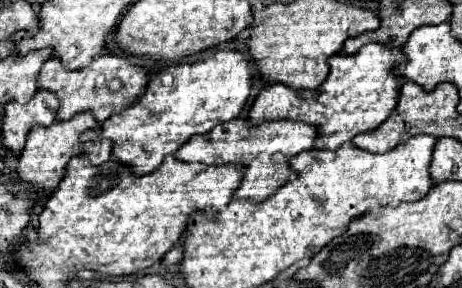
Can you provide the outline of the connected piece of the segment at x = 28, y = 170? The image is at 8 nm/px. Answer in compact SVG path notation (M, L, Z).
M90 112L78 114L68 122L54 122L50 128L34 128L30 132L30 136L26 138L26 146L24 146L24 150L20 154L20 160L18 160L16 170L18 170L20 180L28 182L28 184L34 184L36 188L54 190L60 184L60 180L64 176L66 162L72 156L88 154L94 164L106 162L110 158L112 144L110 144L110 140L104 140L100 134L102 134L102 128L92 118Z

